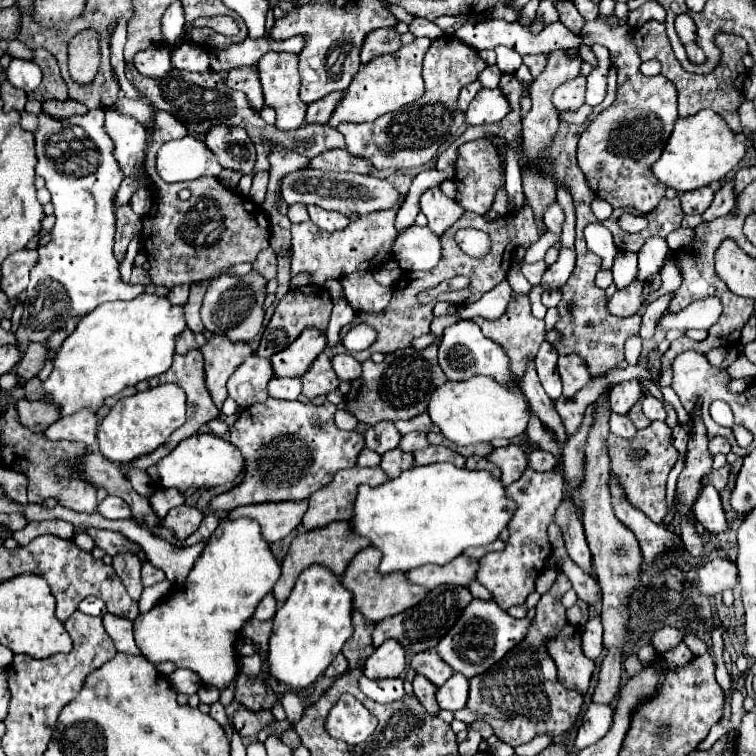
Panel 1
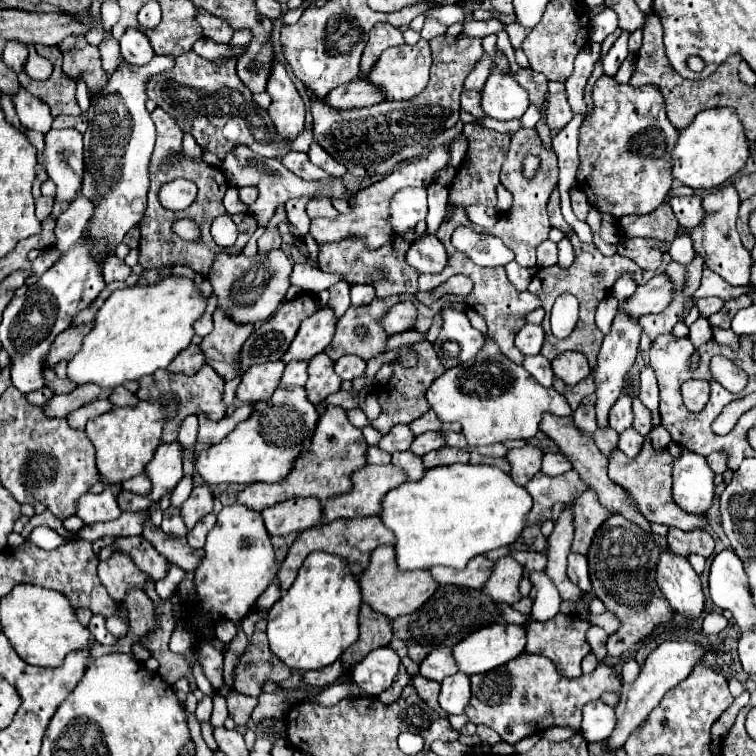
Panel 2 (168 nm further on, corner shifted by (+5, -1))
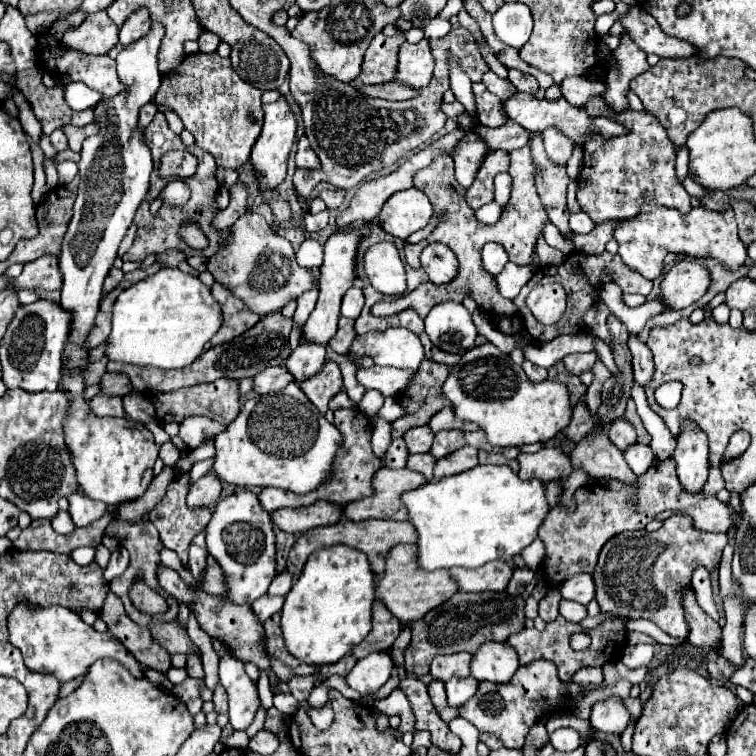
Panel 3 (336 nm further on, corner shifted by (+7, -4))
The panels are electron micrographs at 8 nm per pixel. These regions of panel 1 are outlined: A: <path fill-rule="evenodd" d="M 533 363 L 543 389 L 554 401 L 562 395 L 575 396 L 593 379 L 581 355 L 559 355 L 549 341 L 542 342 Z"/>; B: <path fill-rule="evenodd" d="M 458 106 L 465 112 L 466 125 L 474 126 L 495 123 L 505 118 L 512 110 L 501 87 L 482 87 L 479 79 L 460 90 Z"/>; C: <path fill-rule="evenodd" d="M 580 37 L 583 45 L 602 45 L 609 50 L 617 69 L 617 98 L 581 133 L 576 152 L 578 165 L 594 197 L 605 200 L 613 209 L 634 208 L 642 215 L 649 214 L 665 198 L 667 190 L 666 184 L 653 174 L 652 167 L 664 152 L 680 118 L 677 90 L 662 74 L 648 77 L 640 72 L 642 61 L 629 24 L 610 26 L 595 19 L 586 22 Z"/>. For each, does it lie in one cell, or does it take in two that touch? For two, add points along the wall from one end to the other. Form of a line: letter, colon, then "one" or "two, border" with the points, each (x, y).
A: two, border (559, 355), (556, 368), (561, 380), (562, 394)
B: two, border (481, 86), (469, 102), (465, 112)
C: one

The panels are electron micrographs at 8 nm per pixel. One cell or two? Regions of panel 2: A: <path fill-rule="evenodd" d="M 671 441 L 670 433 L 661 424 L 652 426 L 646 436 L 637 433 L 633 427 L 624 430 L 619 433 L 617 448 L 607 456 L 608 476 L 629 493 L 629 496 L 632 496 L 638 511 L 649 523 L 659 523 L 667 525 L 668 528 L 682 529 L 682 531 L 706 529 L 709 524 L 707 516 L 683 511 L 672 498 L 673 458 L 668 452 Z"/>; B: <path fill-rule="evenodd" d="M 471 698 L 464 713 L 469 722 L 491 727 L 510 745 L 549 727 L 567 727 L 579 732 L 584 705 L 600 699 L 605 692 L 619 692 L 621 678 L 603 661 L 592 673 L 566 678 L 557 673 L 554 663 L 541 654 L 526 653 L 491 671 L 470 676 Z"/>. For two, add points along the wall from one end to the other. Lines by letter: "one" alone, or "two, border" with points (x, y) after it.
A: two, border (644, 436), (640, 451), (633, 457), (625, 455), (616, 448)
B: one

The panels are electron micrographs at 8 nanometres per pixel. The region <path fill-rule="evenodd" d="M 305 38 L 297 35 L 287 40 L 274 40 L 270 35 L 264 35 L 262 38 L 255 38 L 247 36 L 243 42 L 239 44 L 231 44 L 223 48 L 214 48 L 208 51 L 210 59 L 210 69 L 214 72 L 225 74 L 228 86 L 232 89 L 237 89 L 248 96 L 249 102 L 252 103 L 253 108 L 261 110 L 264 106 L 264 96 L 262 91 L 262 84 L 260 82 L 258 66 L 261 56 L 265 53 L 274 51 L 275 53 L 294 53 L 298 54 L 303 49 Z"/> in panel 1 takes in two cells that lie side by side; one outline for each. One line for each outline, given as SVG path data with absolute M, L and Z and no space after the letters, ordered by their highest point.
M264 35L262 38L247 36L239 44L210 49L208 51L210 69L214 69L214 72L226 74L235 68L257 65L261 56L270 51L298 54L303 49L304 42L305 38L300 35L279 41L271 38L270 35Z
M247 65L242 68L235 68L225 74L228 86L237 89L248 96L253 108L261 110L264 106L262 84L260 82L258 66Z

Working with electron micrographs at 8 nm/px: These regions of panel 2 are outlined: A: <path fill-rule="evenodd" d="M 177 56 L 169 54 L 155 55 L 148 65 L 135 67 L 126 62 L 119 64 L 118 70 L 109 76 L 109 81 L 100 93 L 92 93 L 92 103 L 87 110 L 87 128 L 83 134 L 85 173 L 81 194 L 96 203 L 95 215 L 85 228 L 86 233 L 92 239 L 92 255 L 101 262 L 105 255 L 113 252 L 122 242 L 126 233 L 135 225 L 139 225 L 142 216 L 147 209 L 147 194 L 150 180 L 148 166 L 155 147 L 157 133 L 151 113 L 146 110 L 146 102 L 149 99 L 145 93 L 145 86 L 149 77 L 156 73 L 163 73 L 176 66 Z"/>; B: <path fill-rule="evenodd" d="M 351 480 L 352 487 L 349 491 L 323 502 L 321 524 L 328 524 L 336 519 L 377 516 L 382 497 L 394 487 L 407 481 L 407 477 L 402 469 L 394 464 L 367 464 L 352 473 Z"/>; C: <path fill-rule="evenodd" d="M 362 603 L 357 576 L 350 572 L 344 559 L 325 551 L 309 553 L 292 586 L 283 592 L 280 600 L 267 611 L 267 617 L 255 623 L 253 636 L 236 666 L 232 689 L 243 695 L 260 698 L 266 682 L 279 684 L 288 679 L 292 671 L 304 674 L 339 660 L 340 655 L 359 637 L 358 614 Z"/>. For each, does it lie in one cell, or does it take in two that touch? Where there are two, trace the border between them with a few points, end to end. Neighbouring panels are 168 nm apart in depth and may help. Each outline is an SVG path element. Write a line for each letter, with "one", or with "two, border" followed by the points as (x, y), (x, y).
A: one
B: one
C: two, border (266, 618), (265, 632), (269, 649), (292, 670)

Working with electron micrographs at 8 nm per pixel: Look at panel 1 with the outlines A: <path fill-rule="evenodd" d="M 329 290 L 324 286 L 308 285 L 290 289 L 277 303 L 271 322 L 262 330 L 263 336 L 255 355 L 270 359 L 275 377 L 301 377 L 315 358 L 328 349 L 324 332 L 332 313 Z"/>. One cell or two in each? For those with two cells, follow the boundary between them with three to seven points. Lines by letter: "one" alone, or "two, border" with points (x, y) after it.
A: two, border (323, 333), (318, 327), (309, 326), (291, 343), (269, 358)

